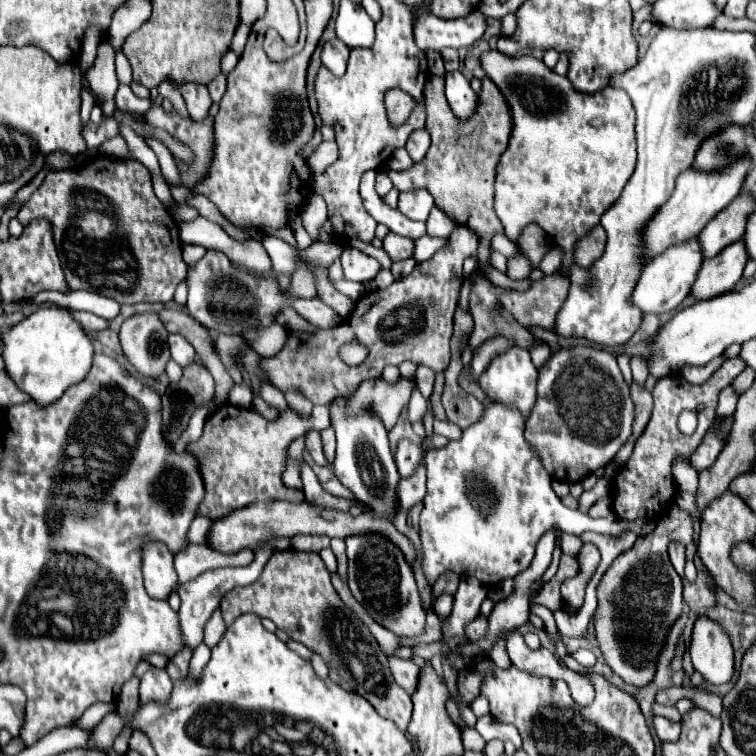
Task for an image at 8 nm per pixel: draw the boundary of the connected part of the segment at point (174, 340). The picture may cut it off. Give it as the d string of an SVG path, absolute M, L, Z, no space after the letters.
M169 334L169 348L171 348L171 358L183 368L197 360L195 348L181 334Z

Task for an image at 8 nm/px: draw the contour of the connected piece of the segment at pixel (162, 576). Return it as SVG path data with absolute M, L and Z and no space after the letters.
M151 542L143 548L143 578L145 590L155 600L167 600L177 586L173 556L161 542Z

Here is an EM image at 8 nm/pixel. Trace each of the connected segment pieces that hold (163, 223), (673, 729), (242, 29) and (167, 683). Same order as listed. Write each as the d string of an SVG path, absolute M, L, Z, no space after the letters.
M93 154L71 170L51 172L17 218L23 224L35 218L47 218L53 224L69 290L97 292L119 304L167 304L177 284L185 280L187 264L181 258L179 228L151 192L149 170L135 160Z
M659 716L659 720L653 720L653 728L655 728L655 734L661 742L673 742L679 738L681 734L681 726L679 722L671 722L663 716Z
M245 24L238 25L237 32L235 32L235 36L233 36L233 52L235 52L237 56L243 54L243 48L245 48L250 33L251 27L245 26Z
M149 668L139 684L139 700L141 704L149 702L149 700L157 700L157 702L165 702L169 698L173 690L173 682L169 680L165 670L159 668Z

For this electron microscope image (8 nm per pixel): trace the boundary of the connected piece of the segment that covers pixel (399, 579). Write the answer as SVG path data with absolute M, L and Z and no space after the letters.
M377 534L349 536L347 558L349 572L347 582L355 600L365 608L365 612L383 628L403 638L417 638L425 632L425 610L415 584L415 576L405 562L401 550Z

